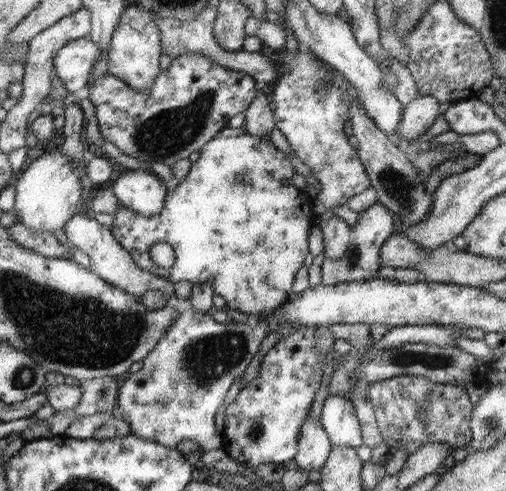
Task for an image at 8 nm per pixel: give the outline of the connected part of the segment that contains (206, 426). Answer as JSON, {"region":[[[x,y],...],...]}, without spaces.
{"region":[[[191,306],[191,308],[182,313],[178,313],[178,318],[173,321],[173,324],[171,324],[169,328],[167,328],[165,336],[163,336],[157,345],[155,345],[155,347],[142,359],[142,368],[135,373],[129,374],[127,380],[119,387],[117,396],[117,409],[119,410],[117,410],[116,413],[122,415],[121,417],[129,424],[131,434],[140,437],[141,439],[154,441],[163,447],[176,447],[176,445],[180,444],[180,441],[188,439],[189,441],[199,443],[199,445],[201,445],[200,449],[203,449],[204,451],[213,451],[214,449],[221,448],[222,434],[217,432],[217,427],[215,426],[215,413],[217,413],[219,407],[223,405],[225,394],[229,391],[229,387],[233,385],[233,381],[242,377],[245,369],[247,369],[247,365],[251,363],[251,360],[255,357],[255,353],[259,351],[263,339],[268,333],[271,333],[273,329],[274,328],[268,323],[260,323],[256,320],[250,320],[246,323],[225,325],[214,320],[210,313],[201,312]]]}

